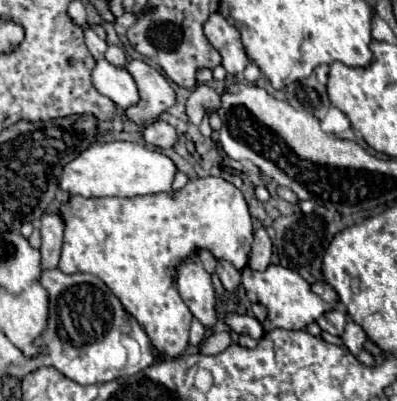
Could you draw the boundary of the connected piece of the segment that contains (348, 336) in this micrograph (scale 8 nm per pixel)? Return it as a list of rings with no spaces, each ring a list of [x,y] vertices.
[[[347,322],[345,324],[345,330],[343,330],[343,336],[339,336],[343,340],[343,344],[357,356],[361,350],[363,350],[363,340],[367,338],[363,328],[357,326],[355,322]]]

